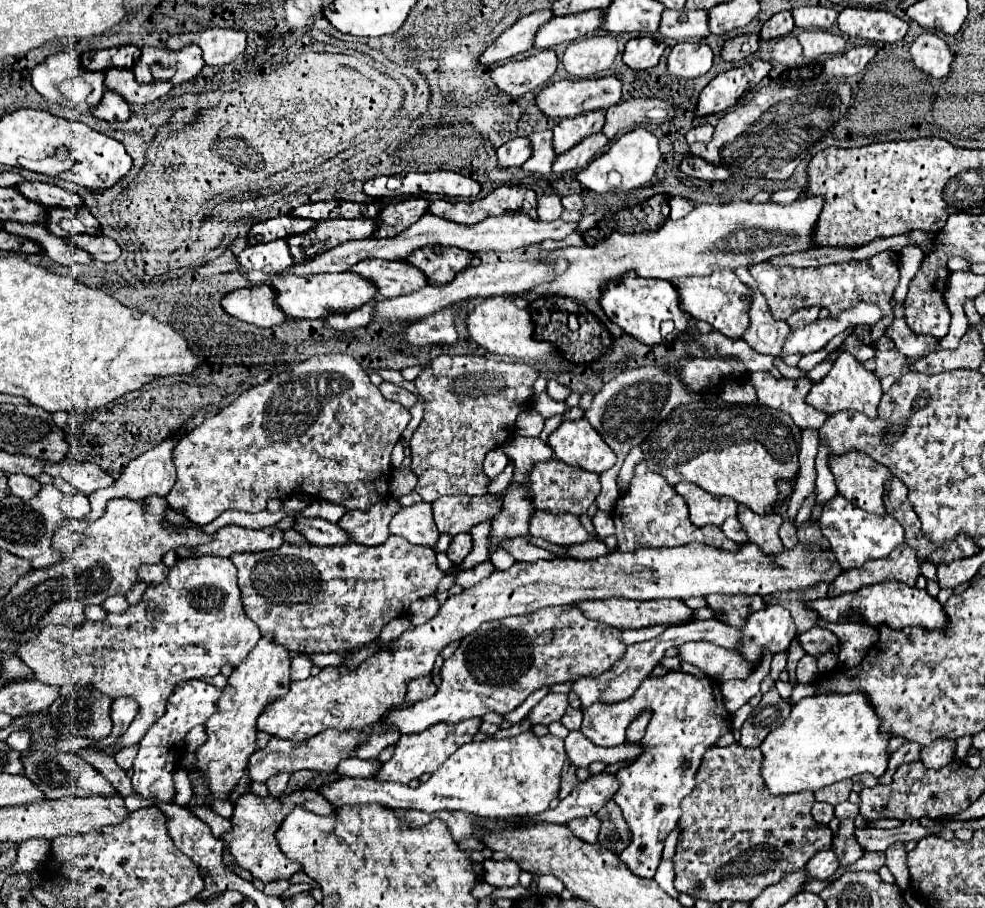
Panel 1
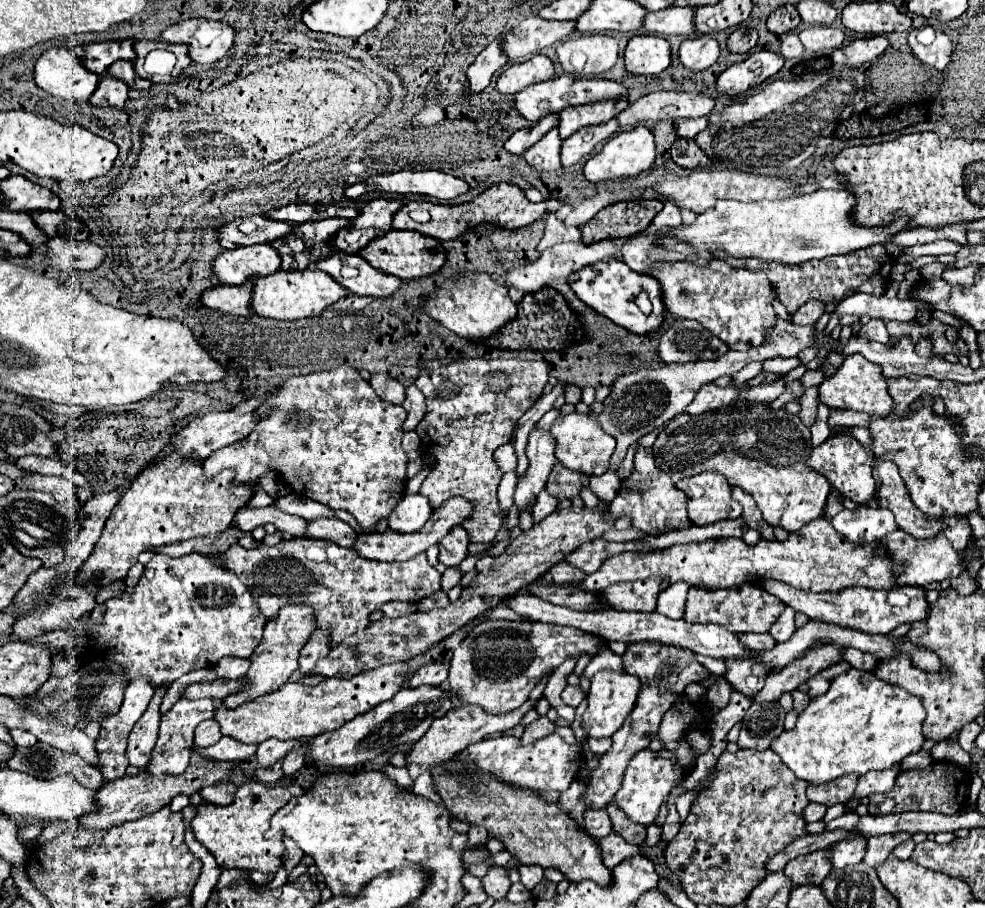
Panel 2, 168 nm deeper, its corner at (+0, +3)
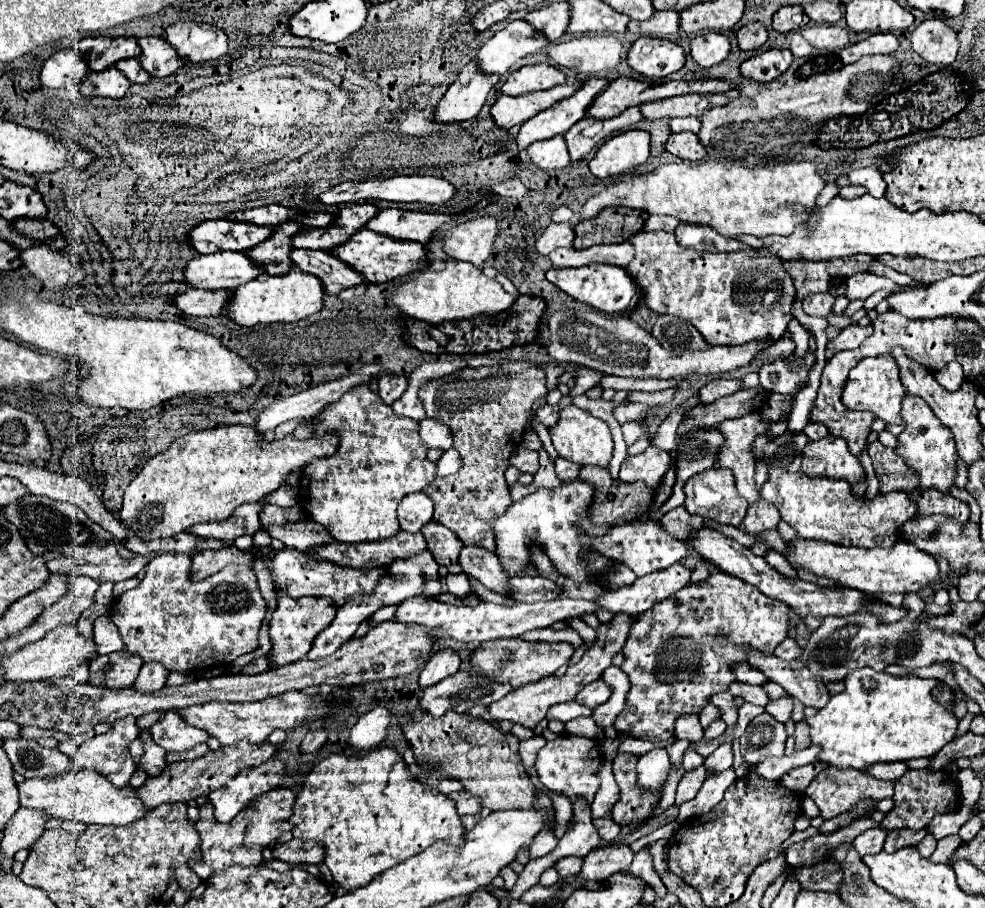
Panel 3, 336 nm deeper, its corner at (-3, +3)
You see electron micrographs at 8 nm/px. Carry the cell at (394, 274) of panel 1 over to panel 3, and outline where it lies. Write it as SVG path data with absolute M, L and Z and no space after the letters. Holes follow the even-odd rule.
M294 250L292 260L298 270L318 276L328 294L340 294L342 290L370 284L360 272L350 268L350 264L326 250Z

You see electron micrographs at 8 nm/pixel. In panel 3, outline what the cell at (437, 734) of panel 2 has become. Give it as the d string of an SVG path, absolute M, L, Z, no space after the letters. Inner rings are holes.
M614 616L612 622L602 624L598 628L596 644L584 652L584 656L578 664L568 666L568 670L562 678L548 676L546 680L540 680L538 684L528 684L526 688L518 688L518 692L508 692L502 700L488 706L488 714L494 720L510 720L512 724L522 724L526 728L534 728L546 716L546 712L552 704L574 700L576 692L580 692L586 684L590 684L602 676L602 672L612 664L612 656L622 650L622 644L626 642L626 636L630 630L630 622L632 622L632 616Z

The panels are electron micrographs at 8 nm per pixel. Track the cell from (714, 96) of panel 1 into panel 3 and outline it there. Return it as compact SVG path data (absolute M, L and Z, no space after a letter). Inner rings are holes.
M766 50L758 56L752 56L740 64L740 74L748 80L756 82L770 82L784 74L792 64L790 50Z

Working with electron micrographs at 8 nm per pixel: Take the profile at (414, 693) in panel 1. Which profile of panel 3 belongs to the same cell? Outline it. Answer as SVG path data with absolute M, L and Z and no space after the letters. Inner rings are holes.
M442 648L438 652L432 654L432 658L426 662L426 666L420 672L420 686L432 686L438 684L440 680L444 680L446 676L452 676L460 670L460 656L450 650L450 648Z

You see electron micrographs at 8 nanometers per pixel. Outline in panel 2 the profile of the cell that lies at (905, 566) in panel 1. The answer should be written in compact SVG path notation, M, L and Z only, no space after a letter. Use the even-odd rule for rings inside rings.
M905 532L905 540L889 540L889 538L883 538L883 544L887 544L887 550L891 552L891 556L895 560L903 560L905 562L905 570L903 574L899 574L899 584L901 586L907 586L907 584L913 584L913 586L923 586L923 584L929 584L929 582L941 582L941 580L947 580L951 576L959 576L965 568L963 568L963 558L959 552L953 550L951 542L943 536L943 532L939 532L939 536L933 536L933 538L927 538L927 540L917 540L913 536L909 536Z

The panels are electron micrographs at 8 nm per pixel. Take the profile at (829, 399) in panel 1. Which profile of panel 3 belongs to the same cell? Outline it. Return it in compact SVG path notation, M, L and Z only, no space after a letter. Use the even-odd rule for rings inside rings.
M876 356L876 358L862 358L850 370L850 376L842 392L842 404L850 410L868 410L886 424L902 424L900 404L904 396L906 396L906 388L900 382L896 360L892 356Z

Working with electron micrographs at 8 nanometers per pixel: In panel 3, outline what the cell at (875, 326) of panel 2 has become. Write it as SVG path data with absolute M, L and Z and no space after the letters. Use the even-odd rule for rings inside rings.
M850 324L848 328L842 330L842 336L838 336L838 344L828 344L828 350L826 350L826 358L834 356L836 352L840 350L854 350L858 348L868 336L874 334L874 328L872 324L870 326L856 326L856 324Z

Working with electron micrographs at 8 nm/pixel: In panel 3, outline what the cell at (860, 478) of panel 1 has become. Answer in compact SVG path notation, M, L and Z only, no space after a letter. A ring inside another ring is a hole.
M826 436L822 440L810 442L802 454L802 472L808 476L846 480L848 484L866 482L866 472L858 456L848 450L846 440L842 438Z

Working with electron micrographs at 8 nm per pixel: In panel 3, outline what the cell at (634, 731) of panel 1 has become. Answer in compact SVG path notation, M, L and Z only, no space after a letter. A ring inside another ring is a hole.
M712 572L706 580L682 588L682 592L676 592L674 596L662 600L662 604L656 604L654 608L642 612L642 616L636 616L630 626L628 640L622 648L624 662L620 666L630 678L630 696L626 712L618 716L614 728L630 738L640 738L650 742L664 742L674 738L674 720L680 714L688 712L698 714L712 694L726 692L728 684L736 680L730 668L734 662L746 660L746 656L742 656L742 646L750 644L760 652L772 654L772 650L786 636L788 636L786 604L770 600L768 596L758 592L758 588L754 588L752 584L736 580L734 576L724 572ZM716 634L728 636L730 642L736 646L716 646L714 644Z

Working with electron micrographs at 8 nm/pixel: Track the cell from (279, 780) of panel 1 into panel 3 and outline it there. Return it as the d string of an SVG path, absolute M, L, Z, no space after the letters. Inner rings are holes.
M310 728L306 738L300 744L300 752L302 754L312 754L318 752L322 748L322 744L326 742L326 732L322 728Z

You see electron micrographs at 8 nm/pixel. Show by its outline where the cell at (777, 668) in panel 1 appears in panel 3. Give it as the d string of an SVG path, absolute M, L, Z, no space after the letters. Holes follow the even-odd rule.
M764 712L756 716L740 736L742 758L748 764L758 764L770 756L782 756L786 738L788 734L784 724L778 722L772 714Z

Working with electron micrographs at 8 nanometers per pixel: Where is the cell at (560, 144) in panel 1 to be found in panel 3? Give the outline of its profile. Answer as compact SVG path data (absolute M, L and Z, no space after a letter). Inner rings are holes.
M616 78L612 80L590 104L590 108L586 110L588 118L598 118L598 120L606 120L606 118L614 118L618 116L622 110L630 108L630 106L640 106L644 102L652 102L652 100L662 100L668 96L678 96L678 94L716 94L716 92L726 92L730 90L732 84L724 82L724 80L700 80L700 82L640 82L634 78Z

